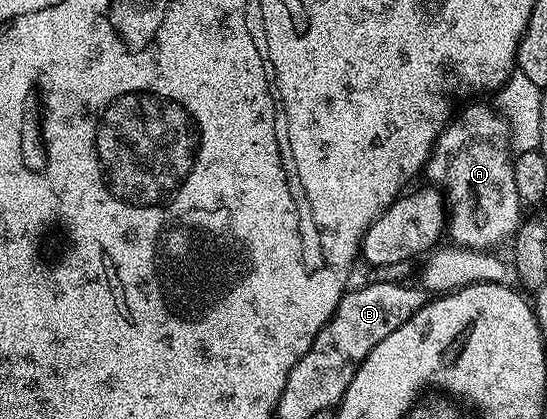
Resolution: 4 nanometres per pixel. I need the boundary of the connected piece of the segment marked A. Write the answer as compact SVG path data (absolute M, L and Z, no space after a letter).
M464 104L448 120L431 149L431 156L425 166L425 177L432 186L441 190L447 210L446 236L451 236L450 244L461 249L494 250L494 245L503 245L512 240L521 228L525 202L517 195L517 179L513 179L515 163L511 127L508 118L498 108L487 105Z

